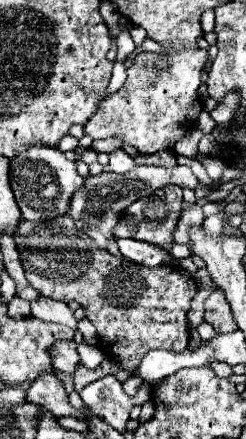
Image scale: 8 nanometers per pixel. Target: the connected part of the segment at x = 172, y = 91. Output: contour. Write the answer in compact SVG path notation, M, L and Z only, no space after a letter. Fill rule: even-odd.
M187 49L183 53L165 51L163 55L139 53L127 69L123 89L109 95L109 99L101 103L99 111L83 125L85 135L93 139L125 135L125 143L133 145L141 153L173 149L175 143L195 127L195 121L203 111L197 89L201 85L201 71L205 63L205 49Z

